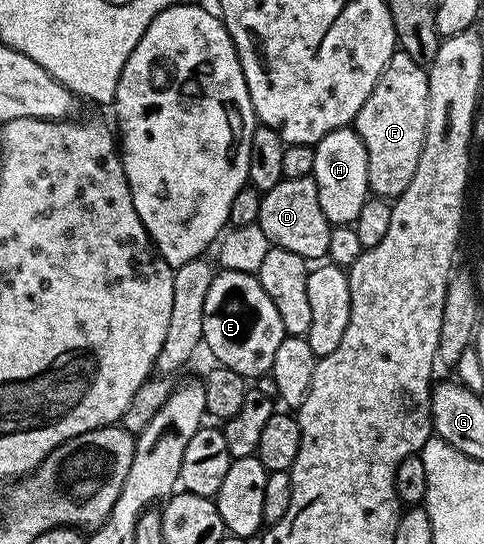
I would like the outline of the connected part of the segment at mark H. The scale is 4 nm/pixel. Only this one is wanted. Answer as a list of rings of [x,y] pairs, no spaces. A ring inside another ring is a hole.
[[[344,126],[335,132],[327,132],[313,151],[315,168],[311,176],[315,180],[315,188],[319,188],[319,205],[323,207],[323,216],[327,216],[330,227],[352,226],[363,204],[371,196],[367,180],[367,148],[363,140],[356,129]]]

